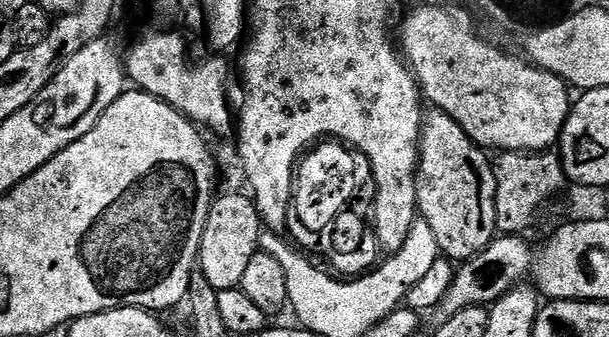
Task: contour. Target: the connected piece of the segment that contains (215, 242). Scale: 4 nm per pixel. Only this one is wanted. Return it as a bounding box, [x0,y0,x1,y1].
[199,193,263,291]

